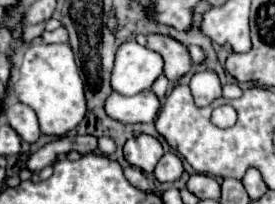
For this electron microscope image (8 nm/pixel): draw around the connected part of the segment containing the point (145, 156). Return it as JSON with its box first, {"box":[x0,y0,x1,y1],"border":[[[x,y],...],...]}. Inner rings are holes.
{"box":[124,133,162,171],"border":[[[140,133],[138,137],[130,137],[124,145],[124,159],[134,165],[140,167],[142,171],[154,171],[156,163],[162,157],[162,145],[156,137]]]}

